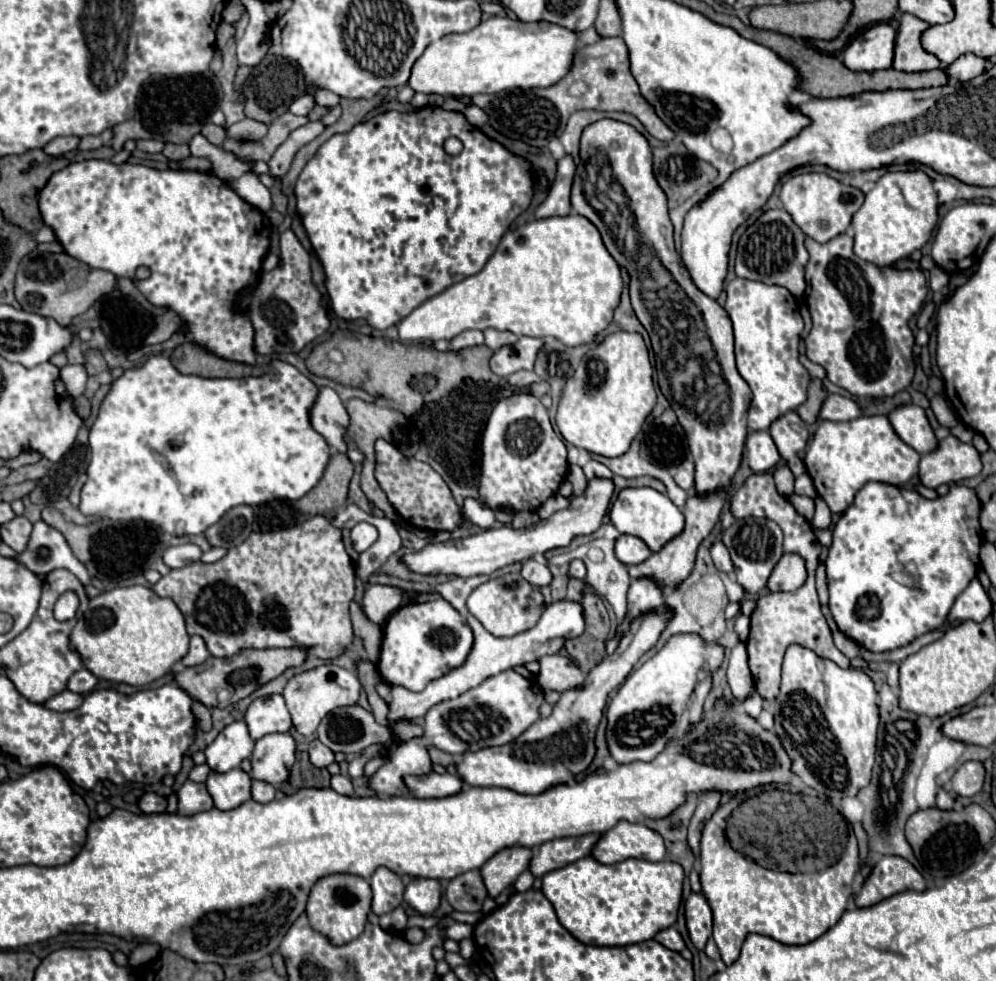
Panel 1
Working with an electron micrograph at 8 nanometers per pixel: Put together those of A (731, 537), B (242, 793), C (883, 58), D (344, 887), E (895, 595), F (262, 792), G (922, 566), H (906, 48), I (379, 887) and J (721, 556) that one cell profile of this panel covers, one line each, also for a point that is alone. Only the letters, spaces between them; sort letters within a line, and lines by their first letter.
A
B
C
D
E G
F
H
I
J

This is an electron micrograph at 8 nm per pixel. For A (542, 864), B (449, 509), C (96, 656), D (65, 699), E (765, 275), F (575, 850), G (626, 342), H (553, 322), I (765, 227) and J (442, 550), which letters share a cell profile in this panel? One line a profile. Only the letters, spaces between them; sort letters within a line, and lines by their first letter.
A F
B
C
D
E I
G
H
J

